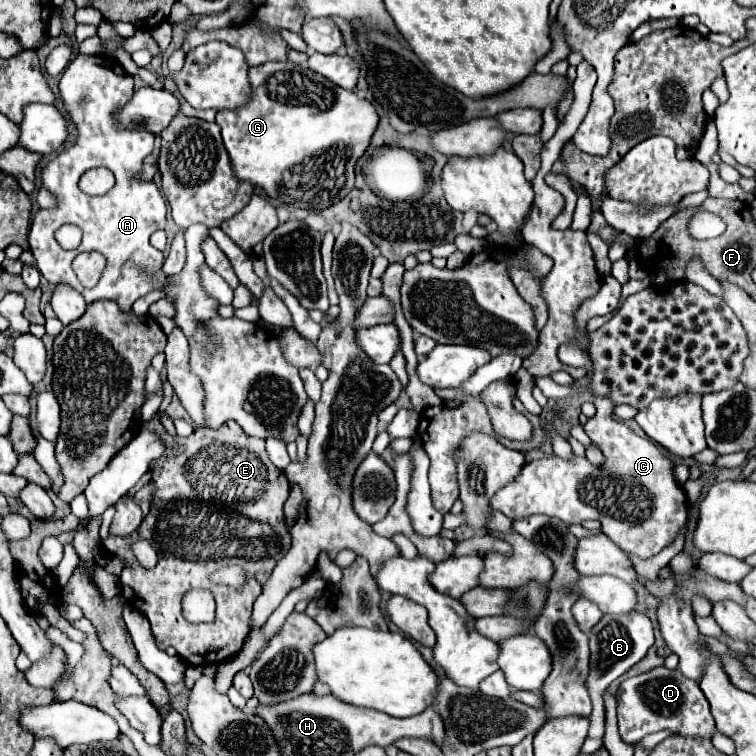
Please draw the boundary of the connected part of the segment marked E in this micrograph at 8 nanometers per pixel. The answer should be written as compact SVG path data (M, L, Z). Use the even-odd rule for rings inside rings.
M153 416L149 422L143 422L145 430L155 430L155 434L165 442L165 452L153 460L151 464L151 484L155 486L153 490L153 500L151 500L151 512L149 516L141 522L137 534L145 540L151 542L151 546L155 548L159 562L155 568L145 570L137 560L133 560L133 552L129 542L121 542L123 546L117 546L117 538L115 536L107 536L107 540L103 540L105 550L109 554L117 554L123 560L127 560L127 568L121 574L121 590L123 596L127 598L127 602L137 608L139 612L143 612L149 618L151 624L151 634L155 638L157 648L165 650L169 646L173 646L177 650L177 656L181 660L185 660L191 666L207 666L207 664L217 664L223 662L231 656L235 656L247 634L251 628L251 606L255 602L255 598L261 594L261 584L255 580L257 572L271 572L273 566L277 564L277 560L281 560L281 556L285 556L285 552L289 552L291 548L291 536L289 530L285 526L285 516L283 516L283 504L289 498L289 480L285 476L283 470L279 470L267 456L265 452L265 440L257 440L247 436L241 426L237 426L235 422L225 422L221 428L217 430L209 430L209 428L201 428L195 430L189 438L187 438L187 448L185 454L181 456L173 456L171 443L174 437L170 436L157 416ZM245 492L253 492L253 498L249 502L245 502ZM217 504L223 504L223 512L229 512L227 518L227 532L223 530L223 534L219 534L221 530L217 530L215 540L205 542L209 548L203 548L203 552L199 552L199 560L197 560L197 536L201 536L201 528L209 528L209 518L213 516L213 512L209 514L207 510L215 510L217 516L221 516L221 508L217 508ZM227 564L239 564L247 570L247 584L241 592L225 588L225 586L213 586L209 582L209 574L221 566ZM189 588L207 588L211 590L211 594L215 596L217 602L217 612L215 612L215 620L209 624L191 624L181 616L181 598Z

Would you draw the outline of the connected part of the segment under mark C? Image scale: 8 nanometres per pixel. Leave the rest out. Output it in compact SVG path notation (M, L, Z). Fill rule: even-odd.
M593 398L597 416L587 420L585 434L601 448L605 466L593 466L587 458L567 462L563 458L541 458L525 464L521 476L493 496L491 504L511 520L531 514L547 514L561 518L565 524L581 524L583 520L599 520L603 532L627 554L653 558L669 542L687 520L687 496L673 476L673 462L661 450L633 434L613 416L615 404L607 398ZM633 514L633 522L631 522ZM643 514L643 516L637 516Z

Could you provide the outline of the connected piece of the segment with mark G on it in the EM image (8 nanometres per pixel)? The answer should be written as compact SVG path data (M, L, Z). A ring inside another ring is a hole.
M289 60L255 66L249 70L249 80L253 88L251 100L237 110L217 112L217 124L221 126L221 136L235 174L241 180L261 186L269 198L297 208L323 210L345 198L353 190L355 164L365 154L379 124L375 106L307 66L299 66Z

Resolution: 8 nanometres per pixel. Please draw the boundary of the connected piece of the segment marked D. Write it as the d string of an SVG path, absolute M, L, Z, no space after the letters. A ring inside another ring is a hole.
M665 666L621 682L617 690L617 720L619 736L627 744L633 744L659 730L669 730L671 734L691 738L711 738L715 734L715 720L699 684L683 676L679 670L669 670Z

